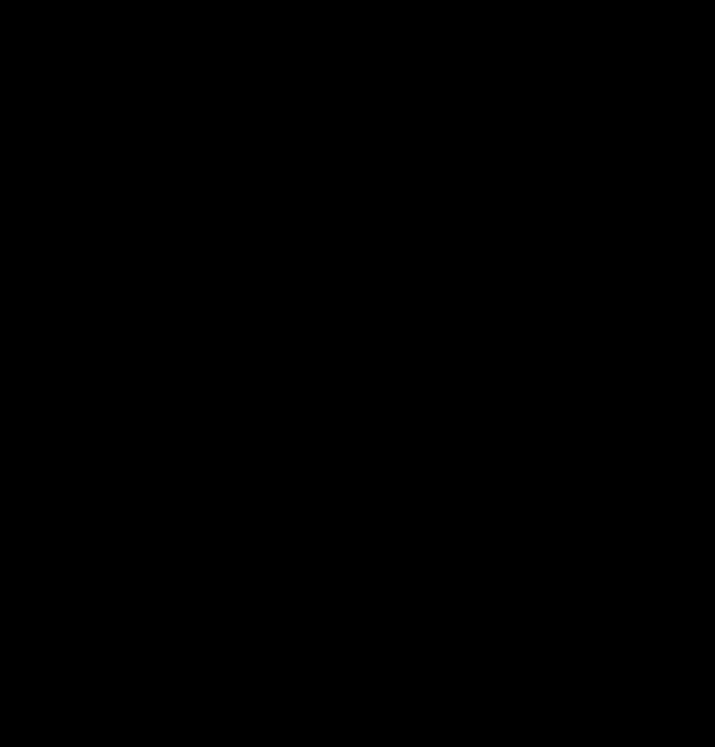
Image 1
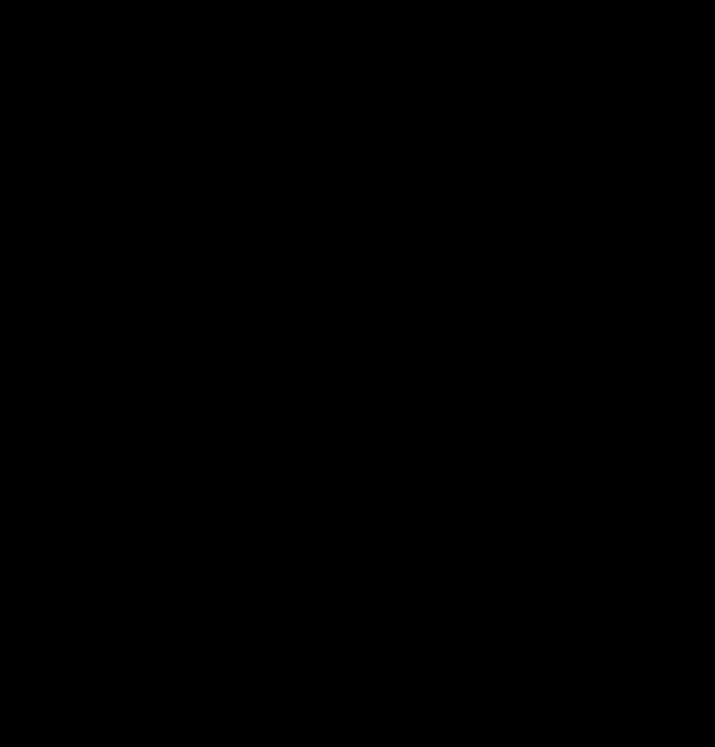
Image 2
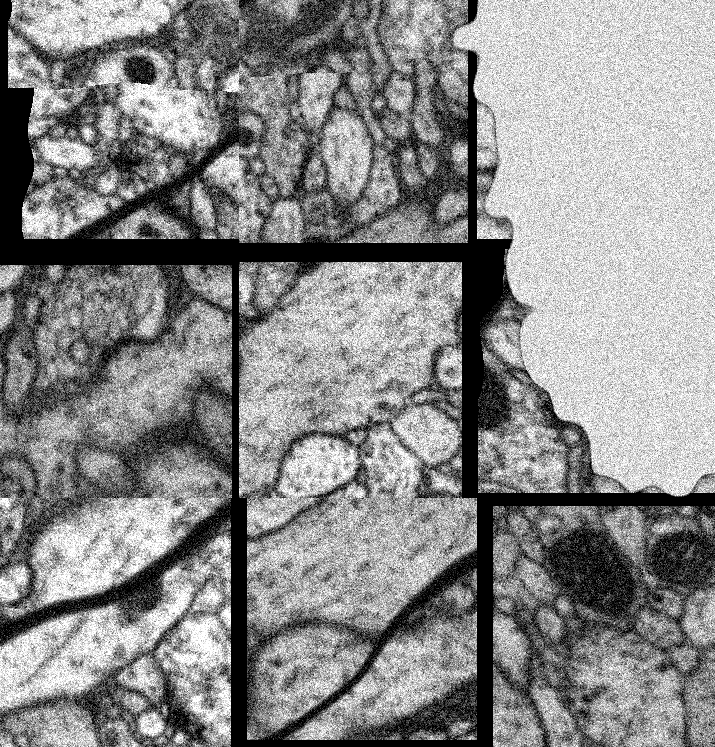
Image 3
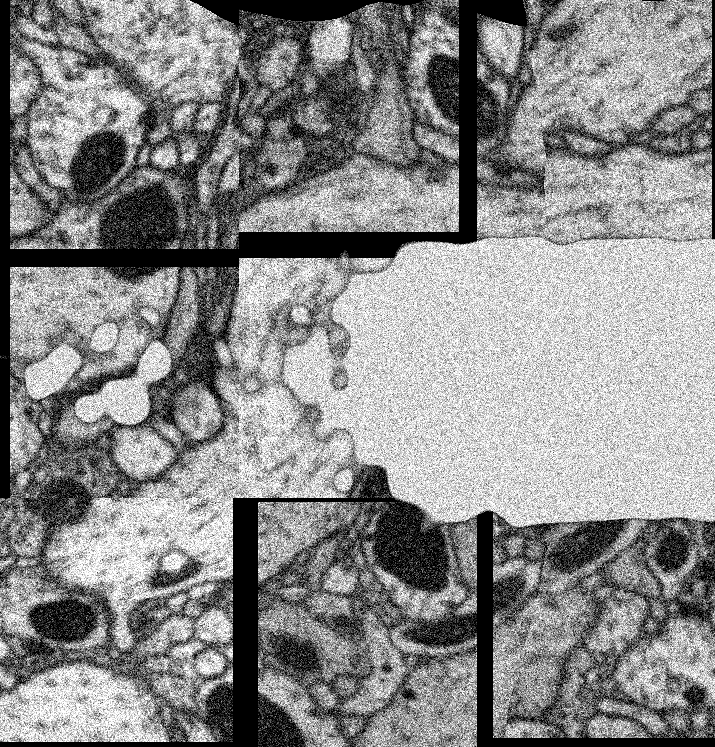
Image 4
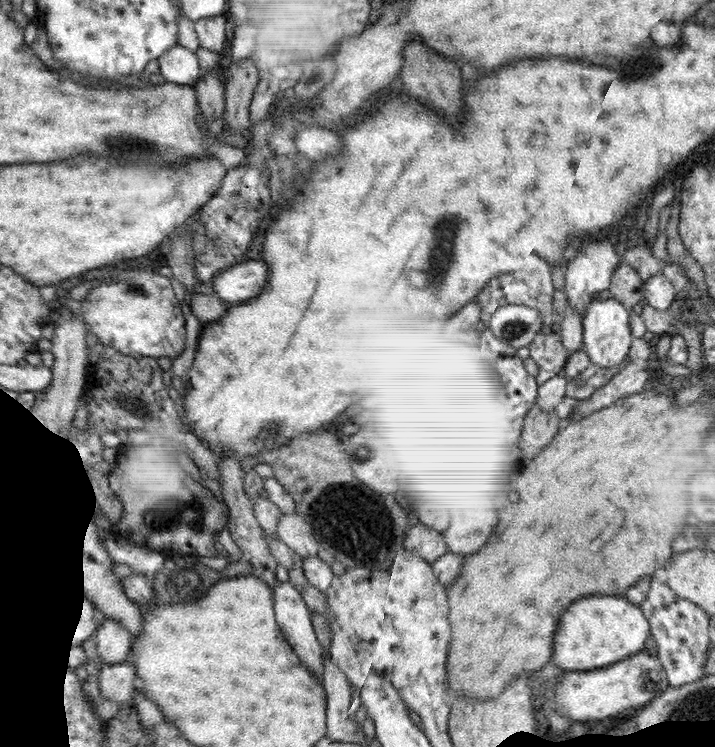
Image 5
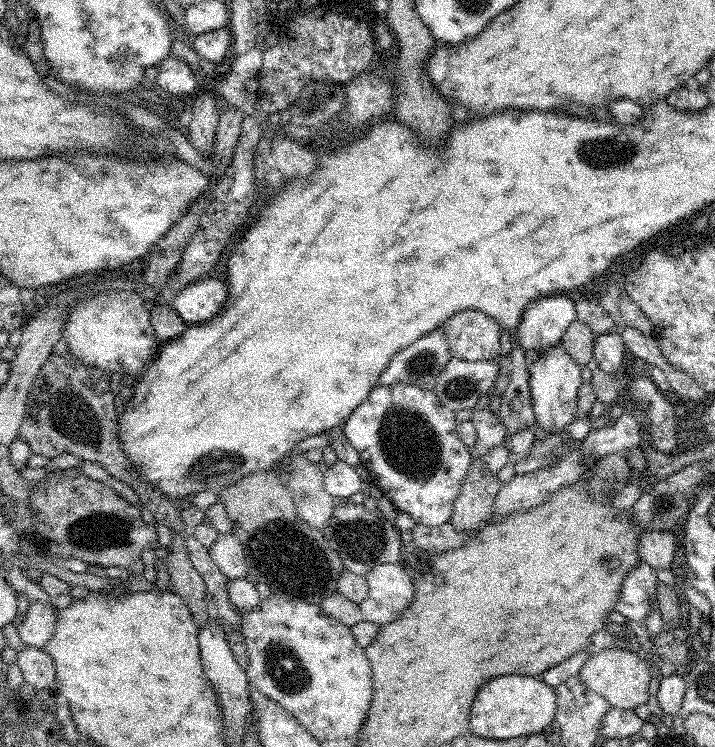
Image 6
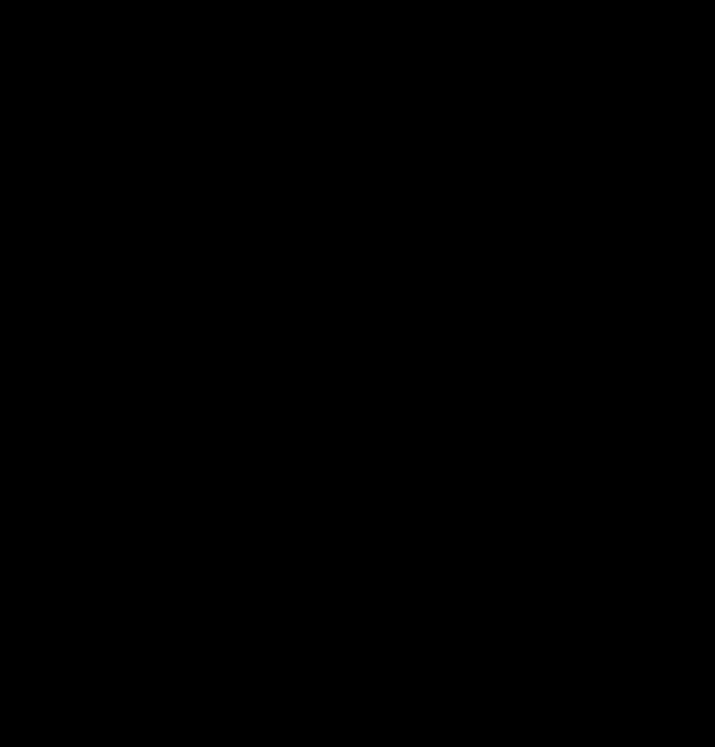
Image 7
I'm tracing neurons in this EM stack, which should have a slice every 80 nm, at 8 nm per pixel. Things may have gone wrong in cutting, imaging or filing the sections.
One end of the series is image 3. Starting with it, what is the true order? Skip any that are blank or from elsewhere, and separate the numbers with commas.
3, 5, 6, 4

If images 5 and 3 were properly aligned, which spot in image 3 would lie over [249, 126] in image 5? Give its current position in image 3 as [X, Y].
[21, 427]

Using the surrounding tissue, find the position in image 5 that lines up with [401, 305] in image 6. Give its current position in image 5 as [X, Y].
[443, 272]

